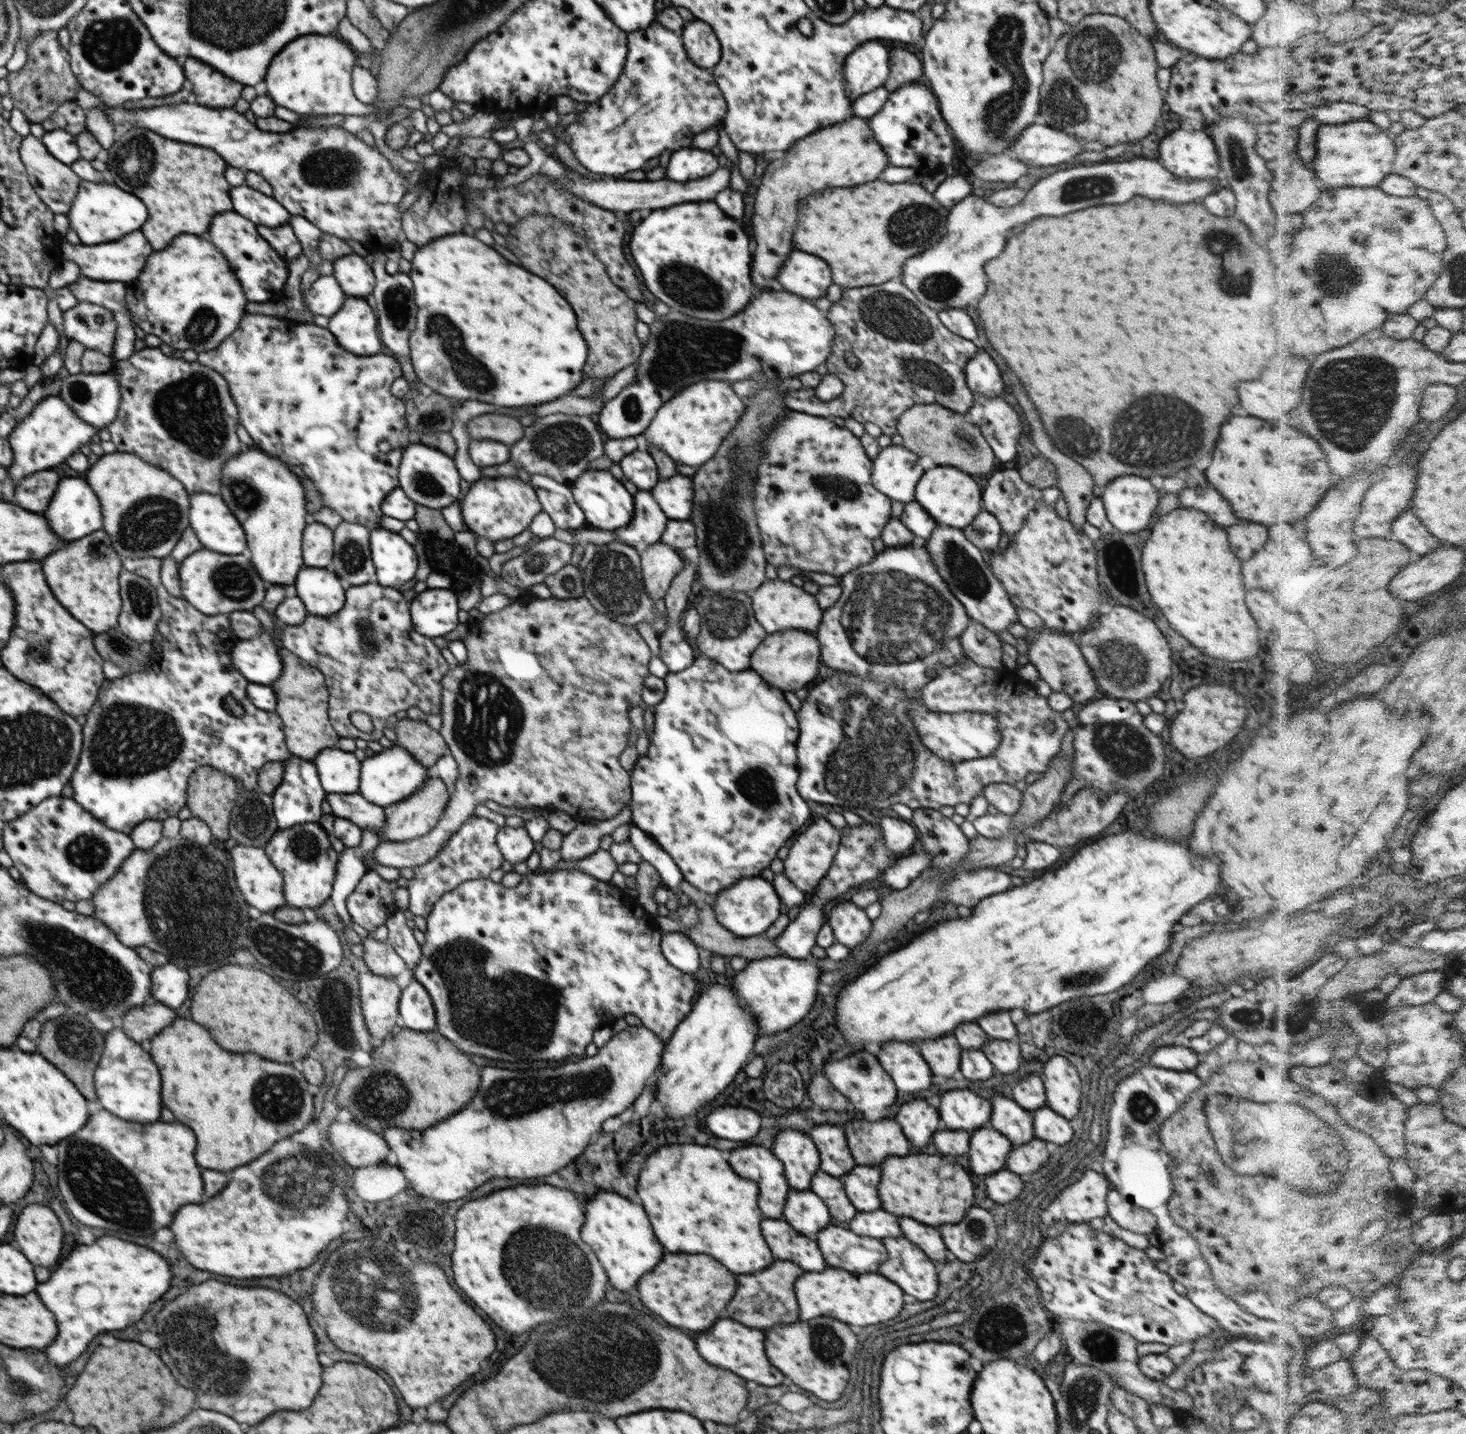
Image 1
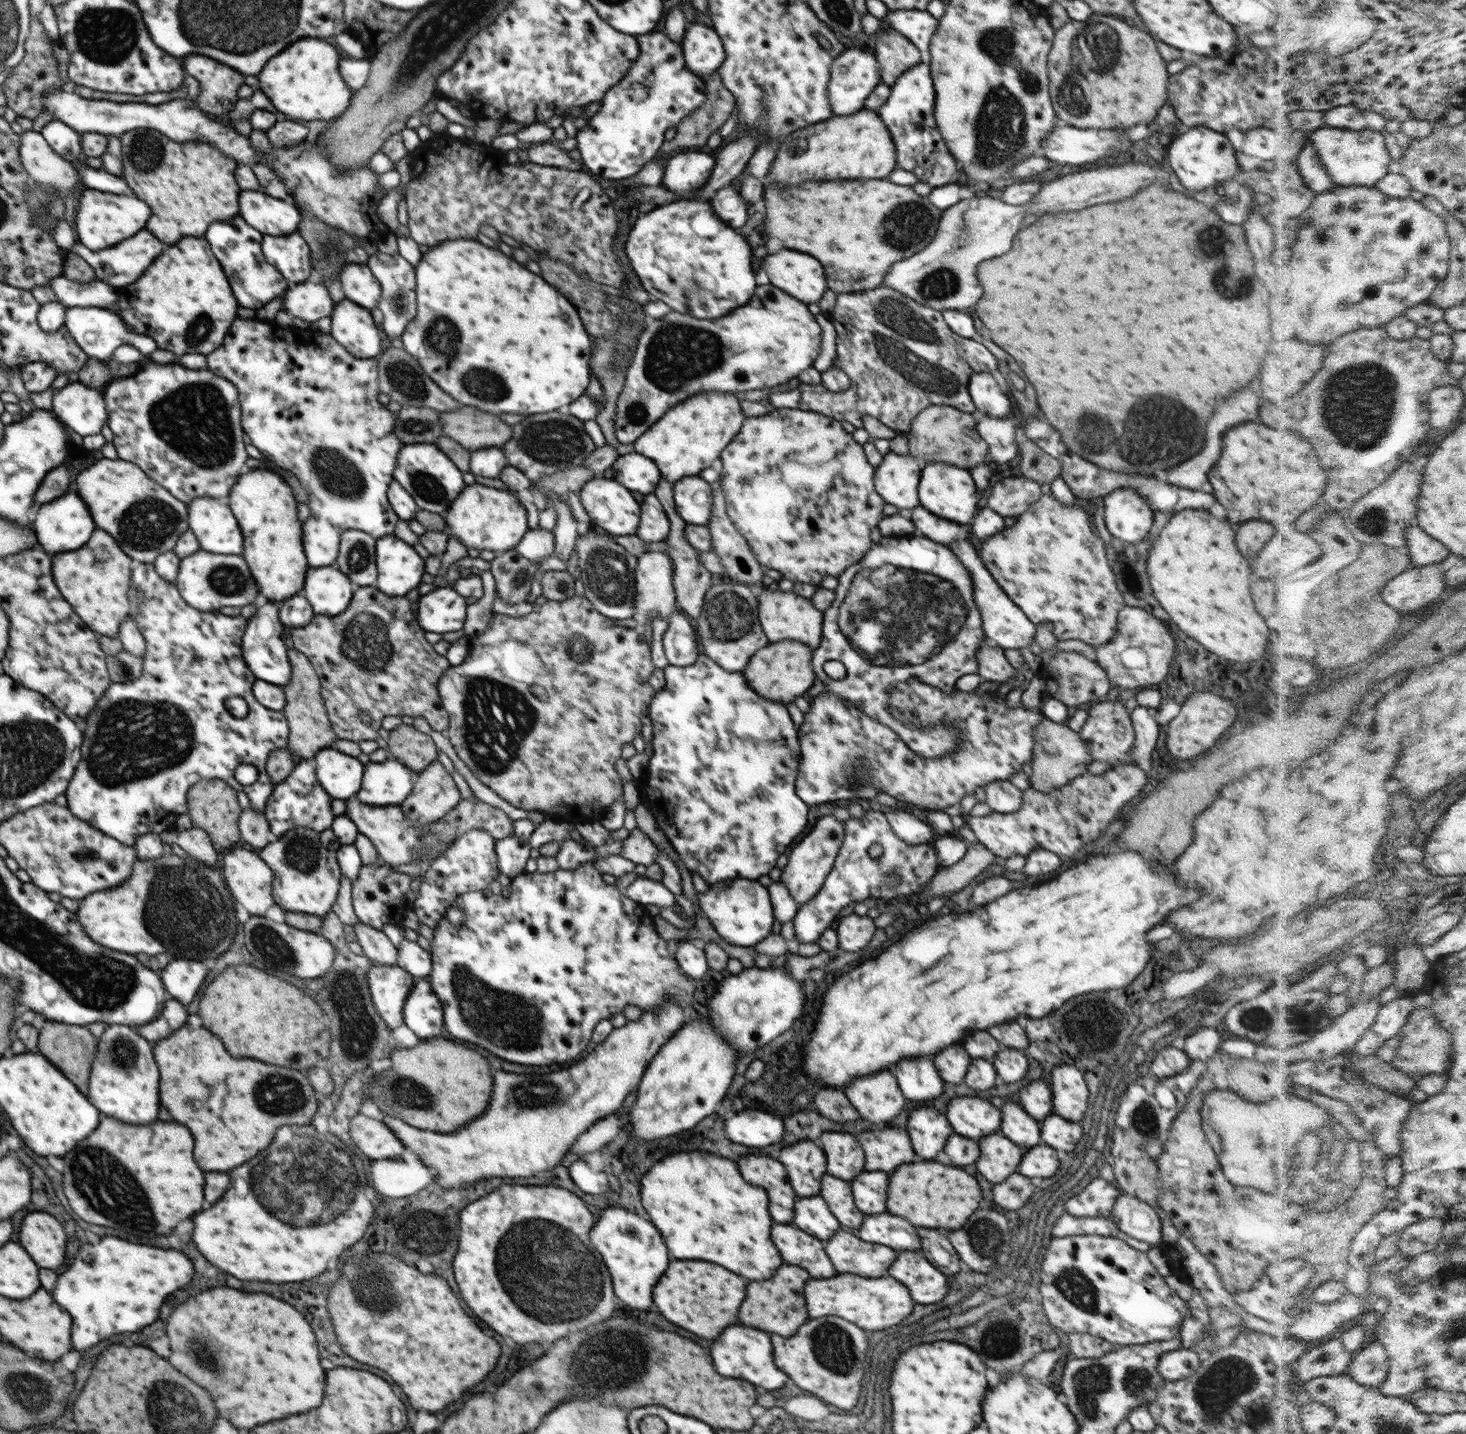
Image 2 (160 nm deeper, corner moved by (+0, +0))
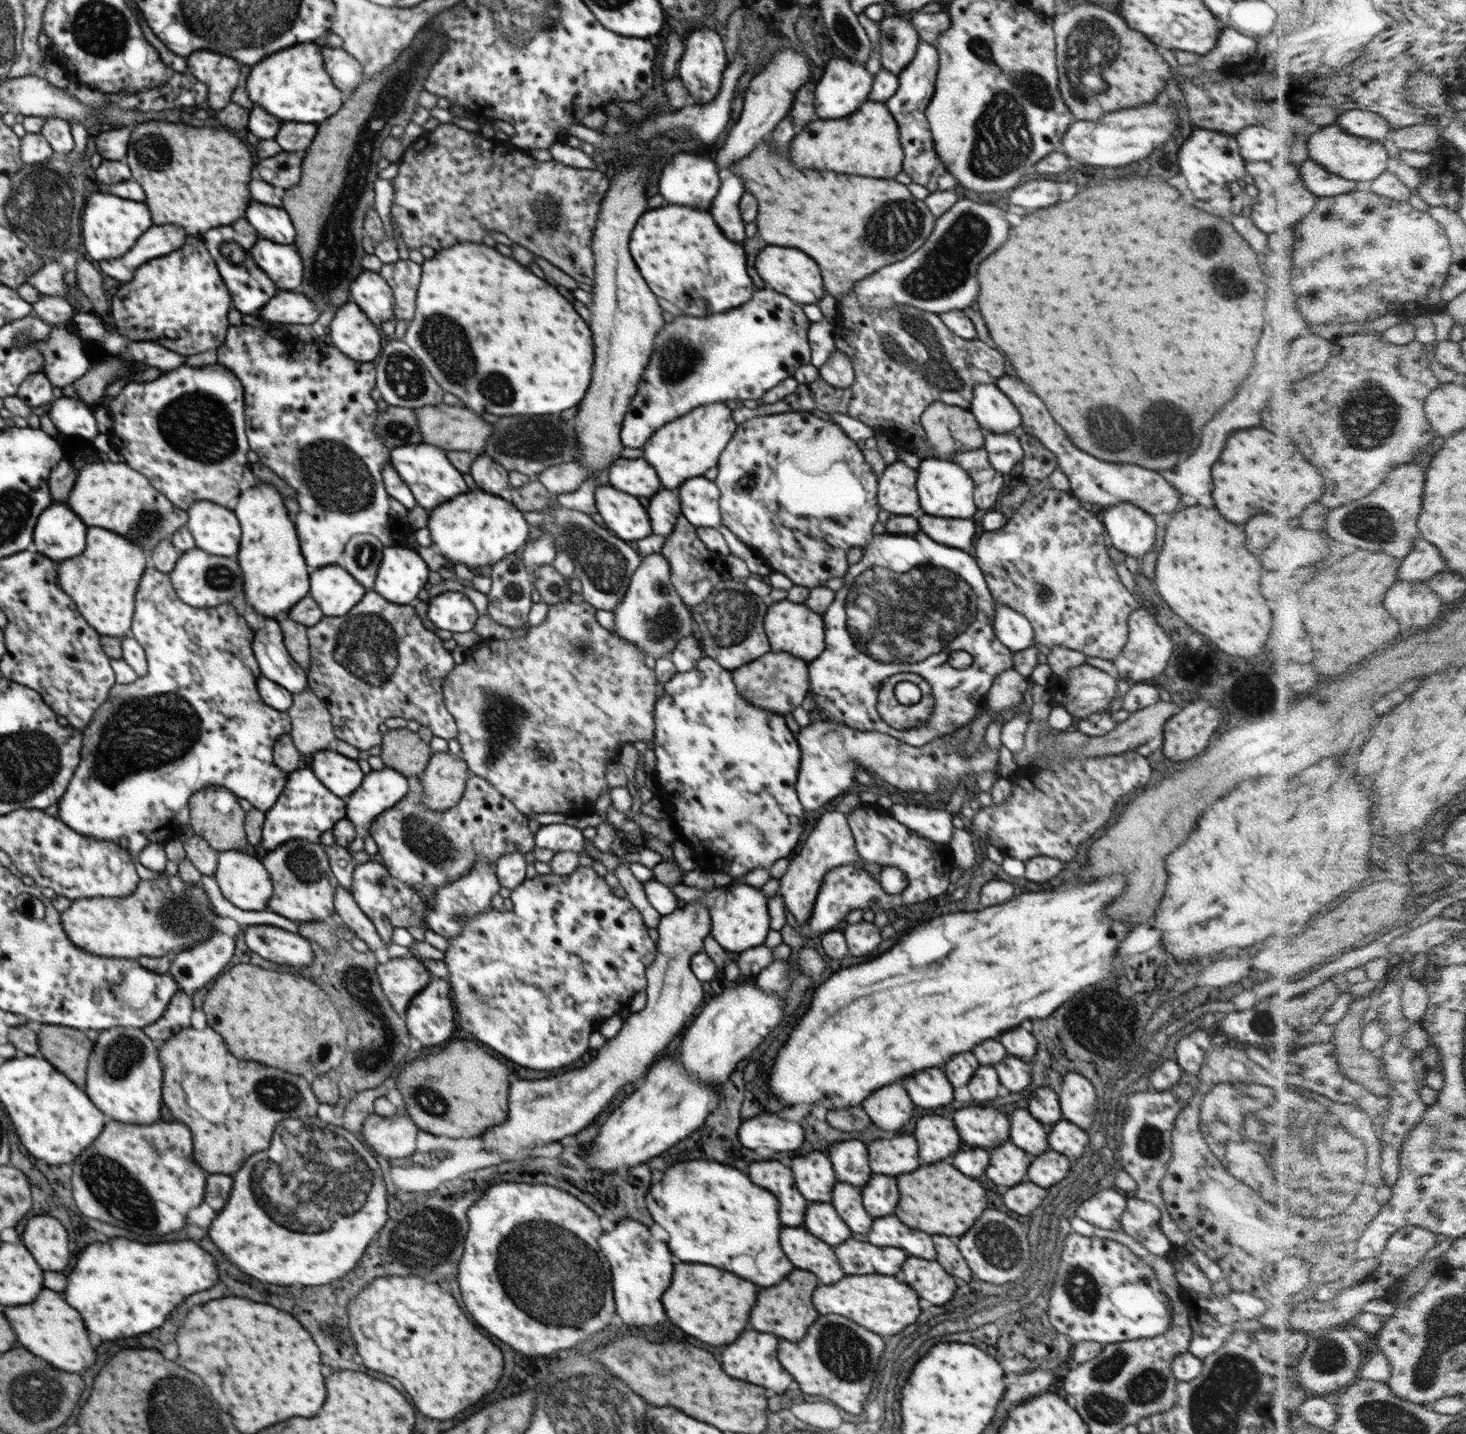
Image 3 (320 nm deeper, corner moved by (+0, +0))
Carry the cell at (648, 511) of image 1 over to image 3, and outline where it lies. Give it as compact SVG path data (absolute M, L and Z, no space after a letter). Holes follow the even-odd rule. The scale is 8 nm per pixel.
M661 488L654 496L656 498L652 498L652 500L649 498L645 513L648 514L654 534L669 536L678 516L682 515L678 493L675 490Z

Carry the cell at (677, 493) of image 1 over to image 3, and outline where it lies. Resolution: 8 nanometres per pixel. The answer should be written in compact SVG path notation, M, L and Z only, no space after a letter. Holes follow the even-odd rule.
M704 476L689 478L677 490L681 514L695 527L716 528L721 524L720 489Z

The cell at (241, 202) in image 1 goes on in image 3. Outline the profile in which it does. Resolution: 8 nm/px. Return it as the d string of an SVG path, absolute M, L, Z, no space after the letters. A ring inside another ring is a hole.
M252 200L246 210L245 219L263 239L280 245L295 243L294 225L283 208Z

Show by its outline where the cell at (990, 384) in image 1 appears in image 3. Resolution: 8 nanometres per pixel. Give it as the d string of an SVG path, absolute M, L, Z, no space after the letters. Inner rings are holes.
M995 384L974 387L970 411L985 432L1019 433L1021 416Z

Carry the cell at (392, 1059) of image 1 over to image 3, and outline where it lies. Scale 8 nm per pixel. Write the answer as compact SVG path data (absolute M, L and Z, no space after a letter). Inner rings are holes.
M474 1040L449 1042L436 1056L426 1056L404 1068L398 1078L398 1090L402 1094L403 1106L411 1121L419 1128L448 1138L472 1138L484 1130L500 1124L508 1116L508 1068L494 1056L476 1046ZM482 1050L482 1058L480 1058ZM422 1072L422 1078L416 1076ZM458 1096L458 1098L456 1098ZM432 1104L435 1113L432 1112ZM444 1104L444 1105L443 1105Z

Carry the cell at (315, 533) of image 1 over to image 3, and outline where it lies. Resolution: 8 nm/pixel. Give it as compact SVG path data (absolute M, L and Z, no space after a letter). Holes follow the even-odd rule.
M243 324L241 326L232 325L228 328L228 336L224 344L217 348L217 363L224 368L228 368L240 380L244 389L245 422L247 427L247 437L252 457L258 459L264 466L271 468L280 478L283 478L295 491L296 500L300 505L298 518L294 519L298 538L300 540L301 553L306 558L309 568L322 568L322 564L336 564L344 552L346 543L355 534L371 534L380 539L384 546L396 546L403 543L413 532L407 519L409 510L404 508L398 500L392 498L386 490L383 476L383 466L390 460L391 450L383 445L380 438L375 435L375 424L378 416L376 401L372 399L370 392L377 388L377 369L374 361L357 362L342 354L334 345L326 345L320 339L310 343L302 343L286 332L286 337L278 339L271 337L268 331L259 327Z

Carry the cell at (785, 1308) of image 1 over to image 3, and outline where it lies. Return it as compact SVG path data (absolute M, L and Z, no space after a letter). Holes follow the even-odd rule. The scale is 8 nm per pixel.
M792 1270L786 1282L766 1288L758 1294L758 1302L752 1310L750 1324L758 1332L770 1332L790 1342L798 1342L808 1332L808 1326L818 1318L818 1312L812 1306L812 1292L816 1290L818 1280L808 1270Z

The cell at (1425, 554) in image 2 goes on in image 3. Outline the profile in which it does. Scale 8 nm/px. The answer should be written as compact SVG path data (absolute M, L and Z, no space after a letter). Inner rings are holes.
M1418 538L1415 549L1400 562L1400 580L1411 580L1412 582L1430 582L1437 574L1446 568L1446 560L1438 546L1432 542Z

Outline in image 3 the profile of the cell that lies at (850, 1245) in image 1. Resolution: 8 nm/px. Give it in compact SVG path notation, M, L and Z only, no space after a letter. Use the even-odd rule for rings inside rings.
M850 1238L834 1248L836 1258L846 1274L890 1274L896 1276L906 1260L906 1252L900 1248L878 1248L868 1242Z

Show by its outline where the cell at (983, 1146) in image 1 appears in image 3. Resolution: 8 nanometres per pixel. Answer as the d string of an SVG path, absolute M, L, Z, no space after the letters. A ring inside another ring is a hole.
M1006 1142L992 1150L986 1176L992 1178L996 1184L1016 1186L1018 1182L1024 1180L1028 1166L1030 1166L1028 1154L1024 1154L1017 1146Z

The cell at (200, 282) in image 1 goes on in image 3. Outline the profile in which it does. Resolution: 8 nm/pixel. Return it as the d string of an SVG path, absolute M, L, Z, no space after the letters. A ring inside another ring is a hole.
M192 236L184 248L140 266L134 278L112 298L118 334L130 340L150 340L186 356L217 349L224 342L232 306L232 298L204 242Z

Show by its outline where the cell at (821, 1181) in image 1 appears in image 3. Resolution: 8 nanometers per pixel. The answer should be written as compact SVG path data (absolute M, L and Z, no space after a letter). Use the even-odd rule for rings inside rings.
M838 1182L832 1192L832 1206L852 1232L866 1235L871 1229L874 1218L864 1208L858 1188Z

